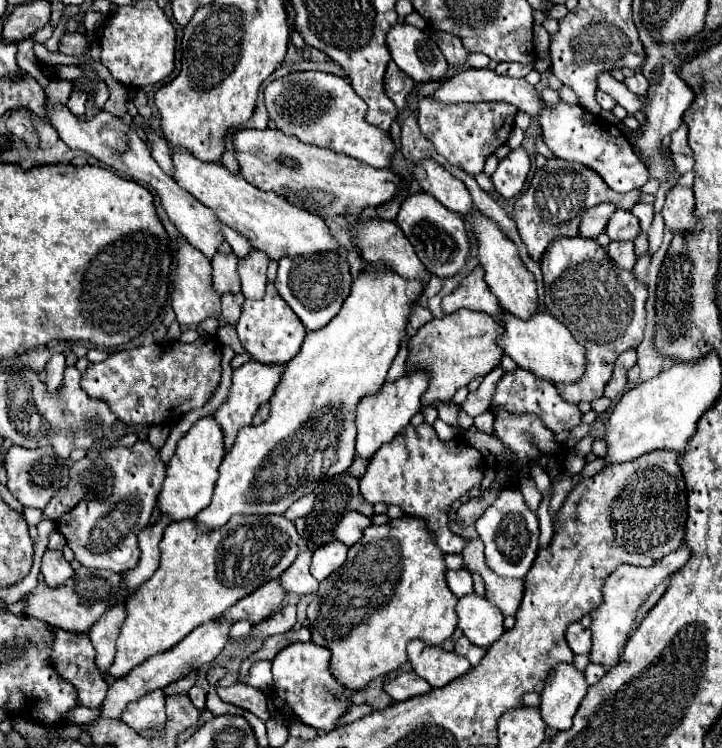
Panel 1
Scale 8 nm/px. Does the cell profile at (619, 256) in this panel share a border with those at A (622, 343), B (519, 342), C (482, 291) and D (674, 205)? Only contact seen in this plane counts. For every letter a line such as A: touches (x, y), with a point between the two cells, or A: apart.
A: touches (615, 261)
B: apart
C: apart
D: apart

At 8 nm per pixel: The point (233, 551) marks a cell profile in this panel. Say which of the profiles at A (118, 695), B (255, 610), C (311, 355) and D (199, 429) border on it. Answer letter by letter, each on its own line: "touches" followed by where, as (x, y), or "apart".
A: touches (165, 651)
B: touches (247, 595)
C: touches (231, 518)
D: touches (183, 519)

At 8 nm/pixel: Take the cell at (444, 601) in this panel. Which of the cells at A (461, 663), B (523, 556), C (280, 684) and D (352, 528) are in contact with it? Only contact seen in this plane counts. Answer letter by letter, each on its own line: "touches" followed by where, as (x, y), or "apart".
A: touches (422, 642)
B: apart
C: touches (328, 665)
D: touches (361, 536)

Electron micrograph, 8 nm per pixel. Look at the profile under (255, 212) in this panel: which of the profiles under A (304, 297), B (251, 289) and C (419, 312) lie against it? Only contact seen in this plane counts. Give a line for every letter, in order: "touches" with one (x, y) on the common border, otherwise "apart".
A: touches (310, 254)
B: touches (263, 251)
C: apart

